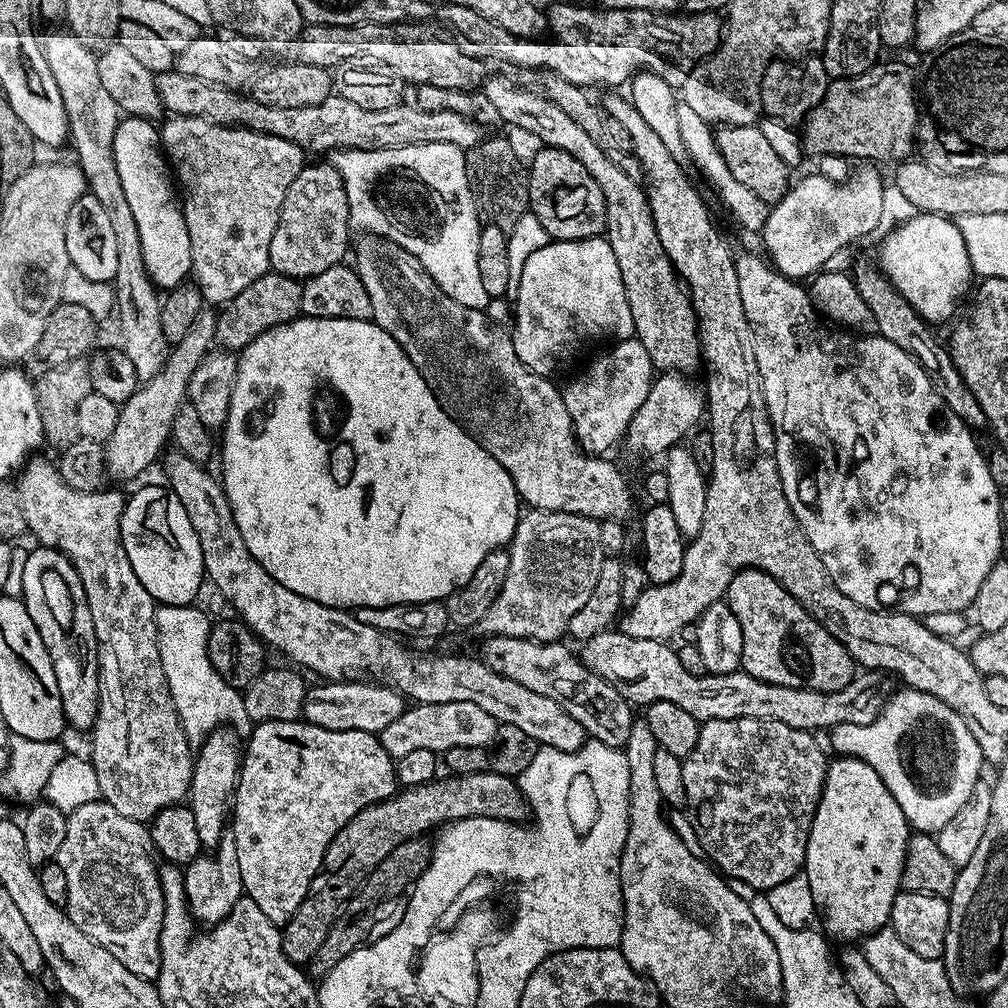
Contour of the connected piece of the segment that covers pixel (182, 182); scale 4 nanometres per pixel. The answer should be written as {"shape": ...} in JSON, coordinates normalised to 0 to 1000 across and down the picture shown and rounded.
{"shape":[[[172,114],[167,118],[171,119],[164,118],[158,124],[159,142],[170,166],[171,163],[175,166],[173,175],[181,191],[183,219],[188,232],[189,273],[203,303],[221,304],[244,288],[252,276],[260,276],[260,272],[268,268],[268,236],[272,236],[284,188],[303,166],[304,152],[284,137],[249,131],[237,125],[213,123],[200,115]]]}

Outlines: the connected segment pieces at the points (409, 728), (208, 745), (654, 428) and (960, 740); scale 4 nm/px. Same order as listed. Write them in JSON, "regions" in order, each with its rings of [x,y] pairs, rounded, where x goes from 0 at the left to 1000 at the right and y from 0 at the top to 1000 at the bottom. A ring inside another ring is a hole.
{"regions":[[[[438,696],[438,698],[413,698],[412,700],[402,701],[401,707],[398,708],[383,724],[376,726],[376,732],[383,748],[391,752],[399,748],[408,748],[411,744],[427,744],[434,748],[444,746],[454,740],[478,740],[482,742],[487,734],[492,730],[494,719],[482,704],[470,700],[470,696]]],[[[223,720],[213,722],[197,739],[190,760],[190,781],[188,783],[188,801],[192,808],[192,819],[196,823],[196,831],[203,842],[213,842],[224,827],[224,818],[228,813],[228,795],[231,793],[234,776],[238,773],[238,756],[240,753],[240,734],[229,722]]],[[[670,367],[660,368],[648,376],[645,391],[641,391],[641,399],[637,399],[637,403],[633,403],[627,412],[627,418],[623,420],[617,437],[617,440],[629,451],[651,452],[654,448],[655,451],[662,449],[663,445],[672,443],[691,424],[689,421],[693,417],[695,420],[700,409],[700,393],[683,377],[686,376],[682,372]]],[[[897,681],[894,684],[894,687],[893,684],[886,686],[885,689],[881,691],[876,704],[873,705],[867,716],[827,722],[824,723],[823,730],[825,730],[826,740],[830,742],[833,750],[847,750],[850,754],[857,754],[863,760],[867,760],[867,764],[871,764],[871,772],[875,772],[875,776],[879,776],[879,784],[883,784],[883,788],[887,788],[887,796],[891,796],[891,800],[895,800],[895,808],[899,808],[902,818],[908,824],[928,827],[933,824],[935,819],[938,819],[938,815],[942,815],[942,812],[946,812],[950,800],[954,800],[954,796],[958,796],[958,792],[966,786],[966,780],[973,777],[972,765],[978,762],[978,755],[970,736],[966,736],[966,728],[962,728],[962,720],[945,702],[938,700],[938,696],[927,692],[927,688],[919,688],[910,683]],[[909,710],[933,710],[933,714],[940,714],[940,718],[944,718],[944,726],[948,726],[948,780],[944,782],[942,789],[933,790],[933,794],[917,794],[917,790],[909,790],[909,782],[905,782],[905,778],[901,778],[901,774],[897,774],[897,766],[893,766],[893,758],[889,758],[889,730],[893,730],[893,726],[897,726],[897,718],[901,718],[901,714],[909,714]]]]}

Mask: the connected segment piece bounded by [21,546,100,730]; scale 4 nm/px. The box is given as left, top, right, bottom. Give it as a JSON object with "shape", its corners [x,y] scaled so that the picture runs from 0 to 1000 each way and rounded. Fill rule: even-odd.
{"shape":[[[33,543],[27,552],[23,571],[23,589],[21,594],[27,603],[27,608],[36,611],[36,567],[44,563],[44,615],[42,611],[42,626],[44,628],[44,640],[46,645],[52,649],[52,660],[54,661],[54,673],[58,673],[58,688],[62,688],[62,704],[64,715],[75,722],[90,723],[91,717],[99,703],[99,662],[95,656],[95,630],[90,621],[79,623],[79,619],[86,620],[87,598],[85,589],[81,585],[81,577],[77,573],[77,565],[66,554],[60,551],[57,544]]]}

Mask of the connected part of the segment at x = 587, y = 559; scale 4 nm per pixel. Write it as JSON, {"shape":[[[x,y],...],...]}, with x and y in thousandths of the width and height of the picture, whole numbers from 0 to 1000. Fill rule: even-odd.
{"shape":[[[529,504],[516,513],[508,531],[508,549],[504,552],[504,564],[499,564],[492,590],[479,604],[474,623],[480,631],[505,631],[523,635],[552,637],[563,626],[565,613],[585,597],[589,577],[593,577],[595,563],[601,555],[595,543],[595,517],[577,510],[552,509]]]}

